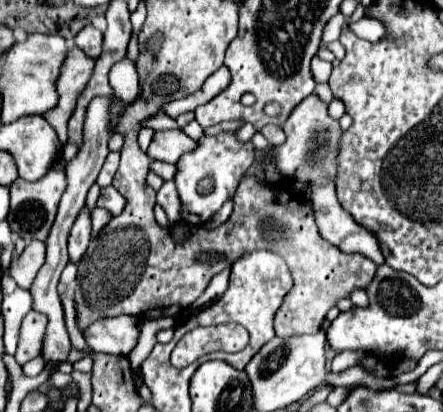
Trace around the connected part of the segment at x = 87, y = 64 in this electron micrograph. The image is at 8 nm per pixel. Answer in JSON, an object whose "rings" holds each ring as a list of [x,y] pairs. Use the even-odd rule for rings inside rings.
{"rings":[[[71,47],[71,51],[67,53],[67,63],[63,63],[63,75],[59,75],[59,103],[55,111],[43,113],[43,117],[57,131],[63,143],[67,141],[67,121],[75,111],[79,95],[83,93],[93,75],[95,63],[97,59],[87,57],[83,51],[79,51],[79,47]]]}

